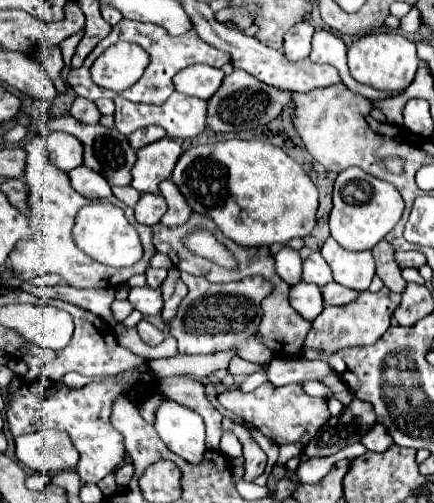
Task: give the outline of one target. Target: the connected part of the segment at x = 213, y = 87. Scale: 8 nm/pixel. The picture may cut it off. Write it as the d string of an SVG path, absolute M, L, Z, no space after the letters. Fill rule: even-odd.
M196 64L190 68L184 68L174 76L174 86L178 92L186 96L194 96L200 100L210 100L212 94L220 88L224 78L224 72L214 66Z

